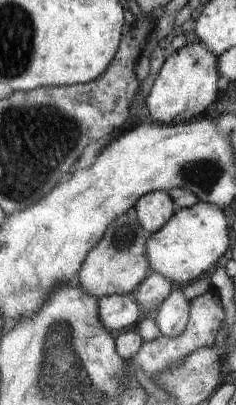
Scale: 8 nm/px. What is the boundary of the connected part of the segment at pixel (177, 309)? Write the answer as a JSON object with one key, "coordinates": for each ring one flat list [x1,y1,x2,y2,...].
{"coordinates":[[173,288,157,309,155,321,161,335,179,336,187,324,188,310,188,300,183,297,182,289]]}

